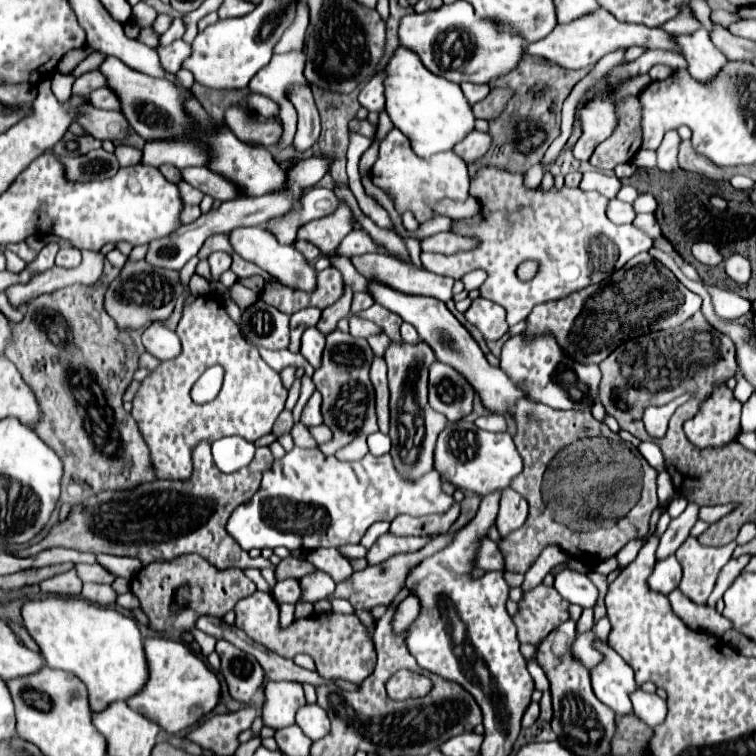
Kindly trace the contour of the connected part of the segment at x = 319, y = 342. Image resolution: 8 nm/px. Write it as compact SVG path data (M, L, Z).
M316 326L306 328L306 332L302 334L302 350L300 352L314 368L318 368L318 364L320 364L324 344L326 344L326 334L320 332Z

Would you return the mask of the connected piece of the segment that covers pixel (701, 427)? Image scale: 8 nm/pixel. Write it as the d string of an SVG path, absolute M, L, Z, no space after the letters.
M720 386L700 406L700 412L692 420L686 420L684 432L698 448L728 444L740 432L740 410L742 404L734 398L732 390Z

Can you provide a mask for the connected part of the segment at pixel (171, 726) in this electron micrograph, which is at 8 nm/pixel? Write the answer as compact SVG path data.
M146 638L146 660L150 660L150 680L146 688L128 700L130 708L142 712L156 724L160 724L168 734L178 734L204 718L204 714L212 712L220 702L222 686L216 674L206 668L204 660L198 658L186 644L166 640L166 638Z

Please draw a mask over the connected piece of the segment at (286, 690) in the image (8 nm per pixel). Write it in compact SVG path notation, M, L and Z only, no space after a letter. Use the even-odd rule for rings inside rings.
M268 682L262 720L266 726L280 730L296 724L296 712L306 704L302 684L298 682Z

